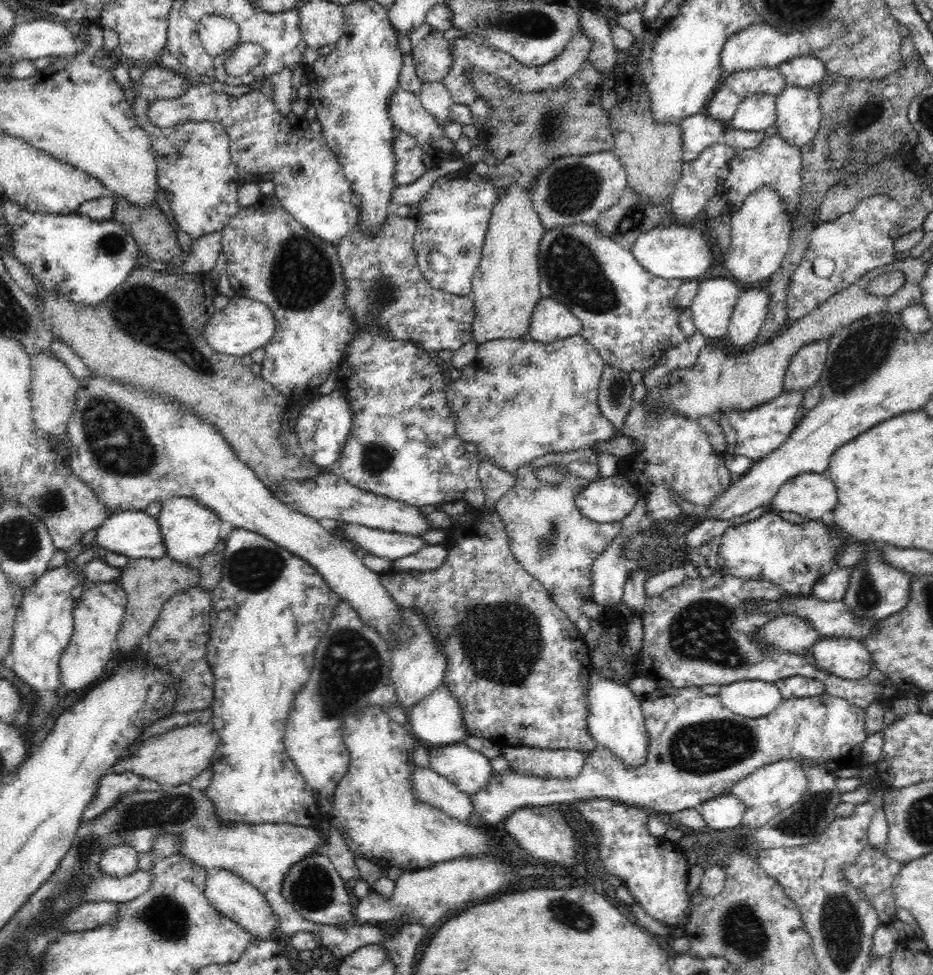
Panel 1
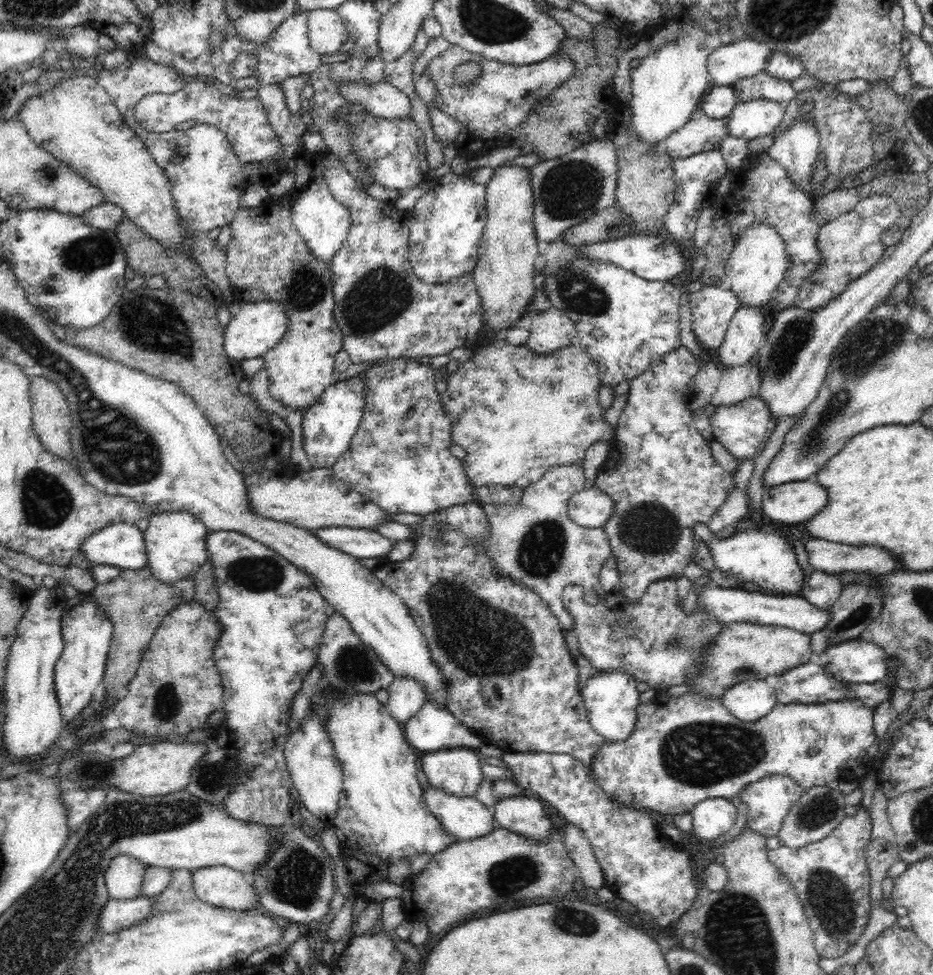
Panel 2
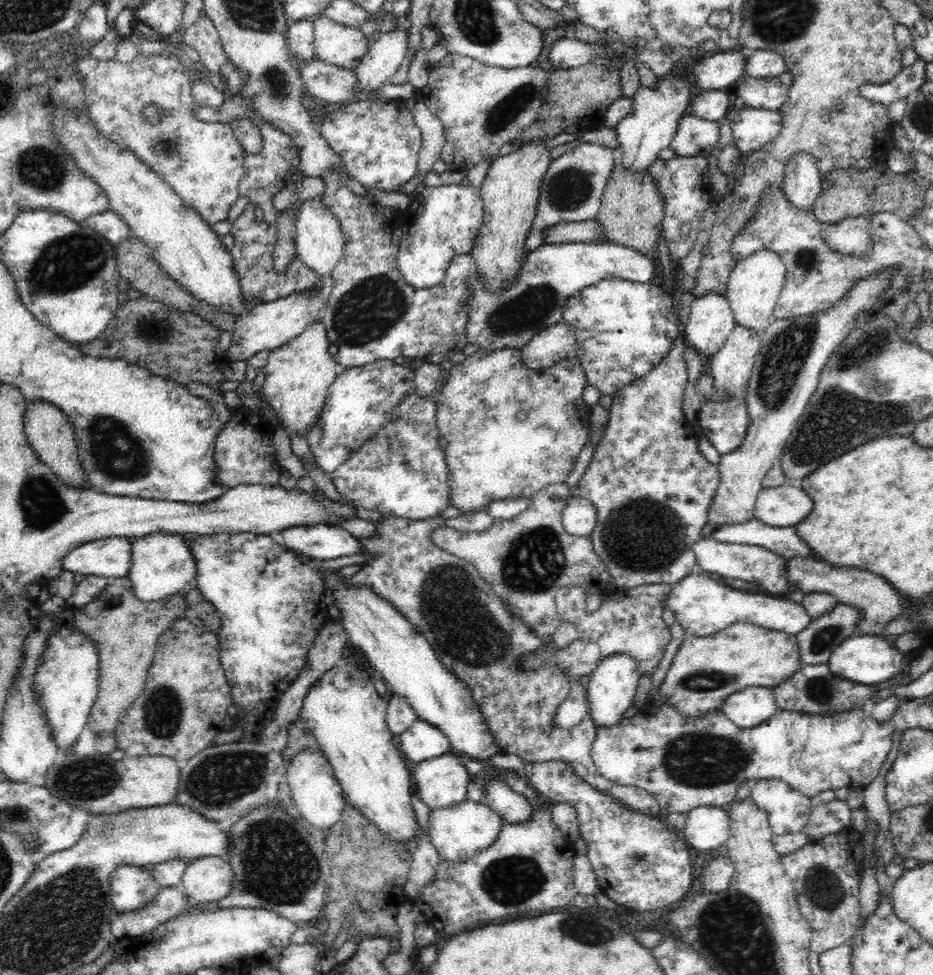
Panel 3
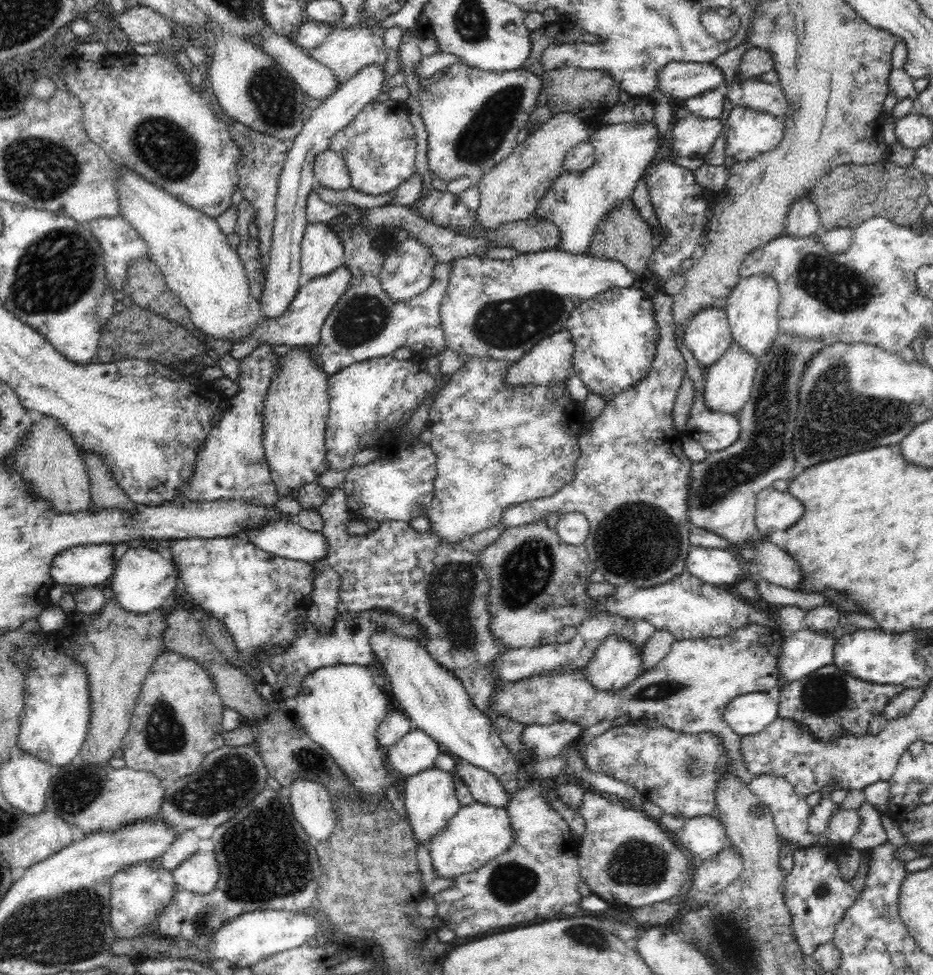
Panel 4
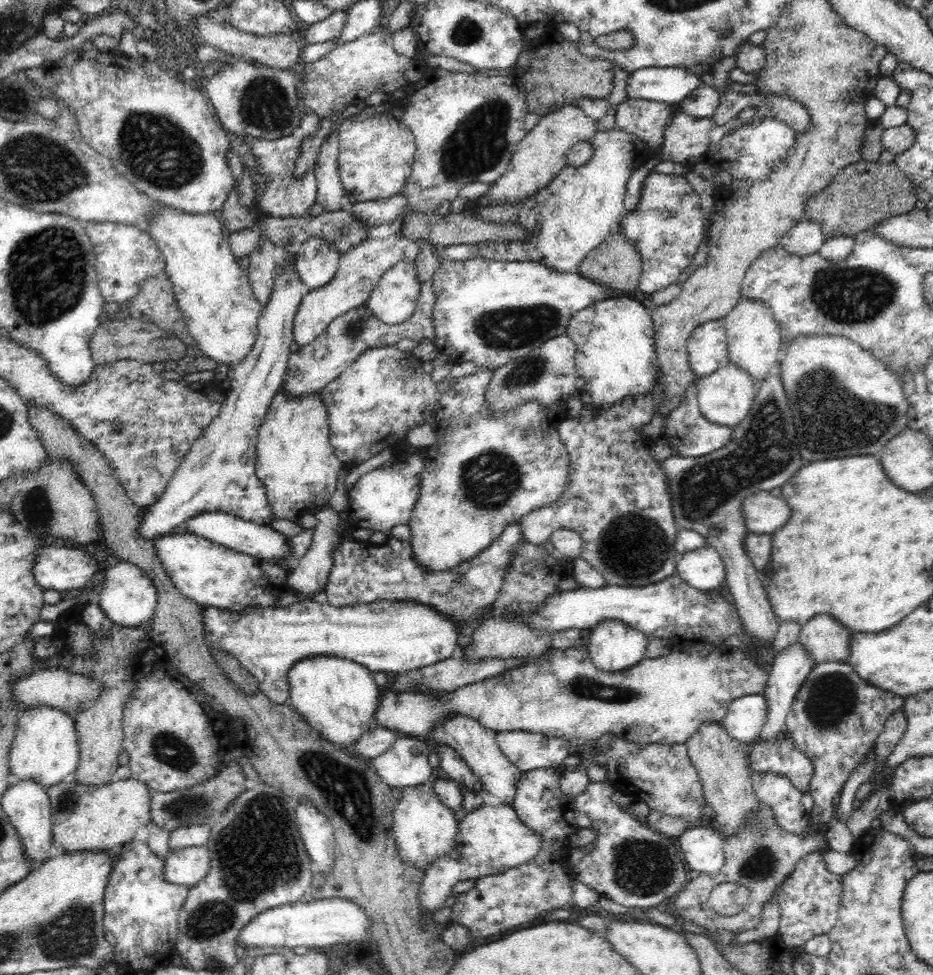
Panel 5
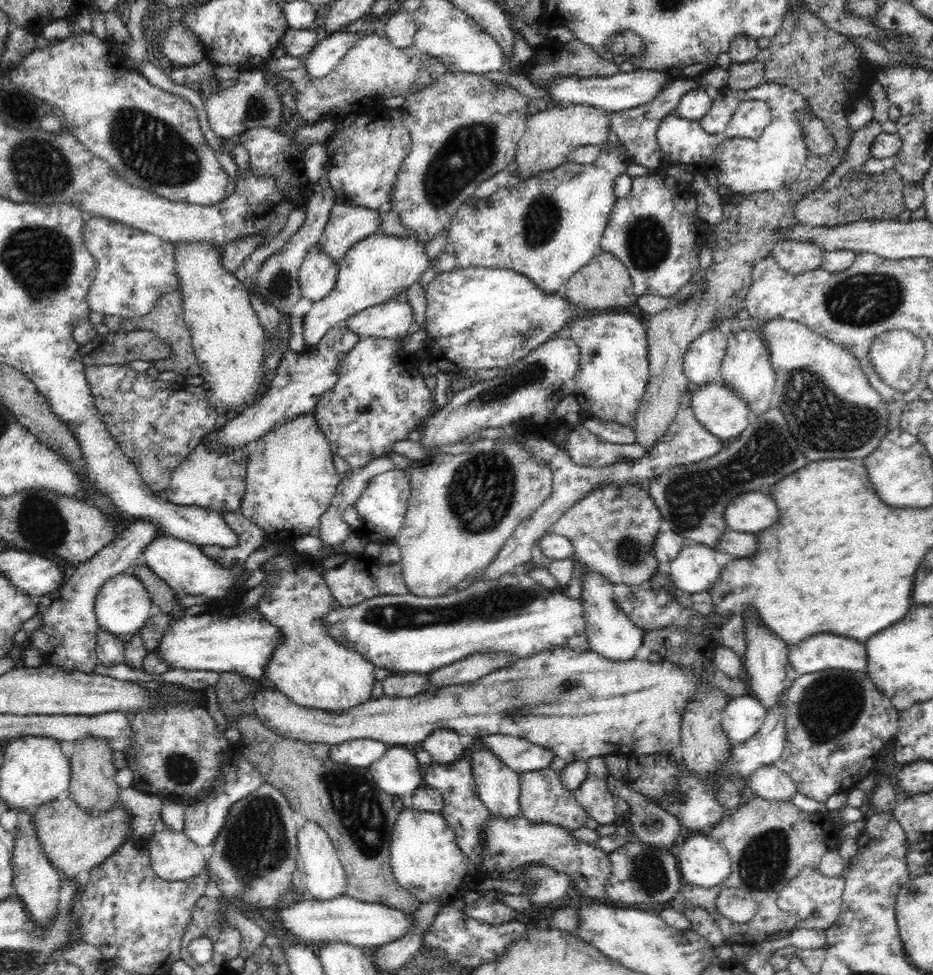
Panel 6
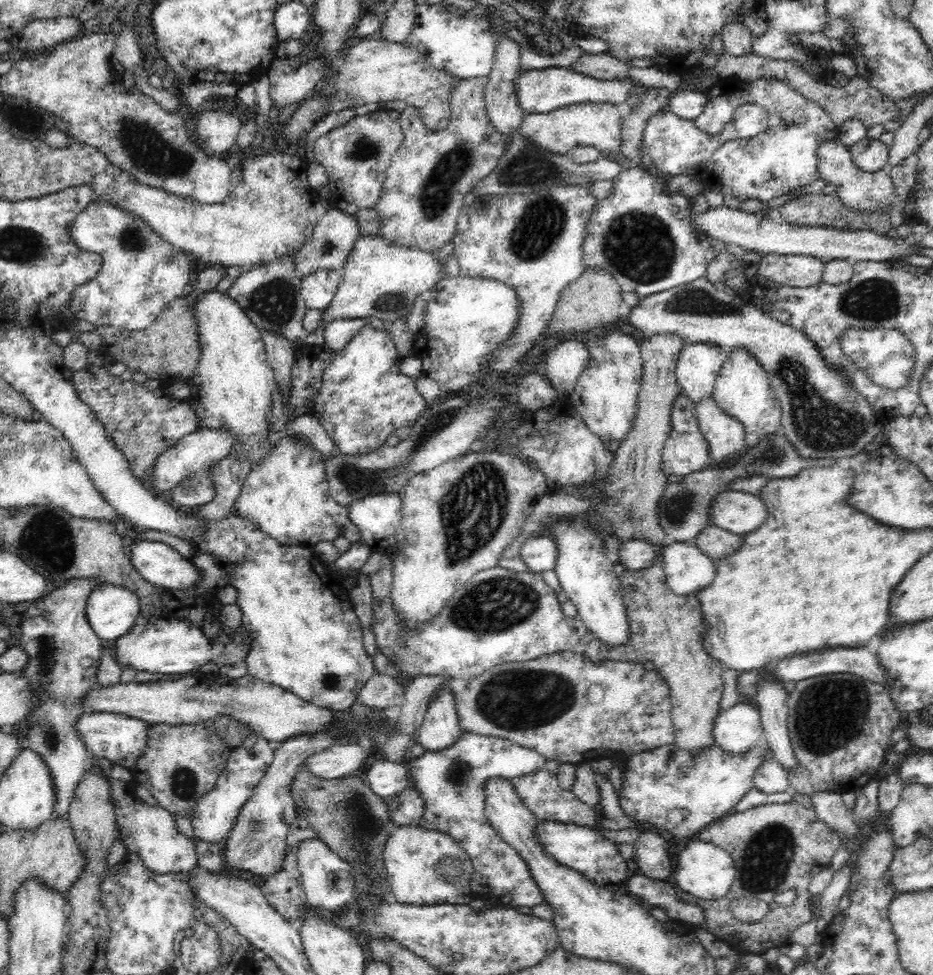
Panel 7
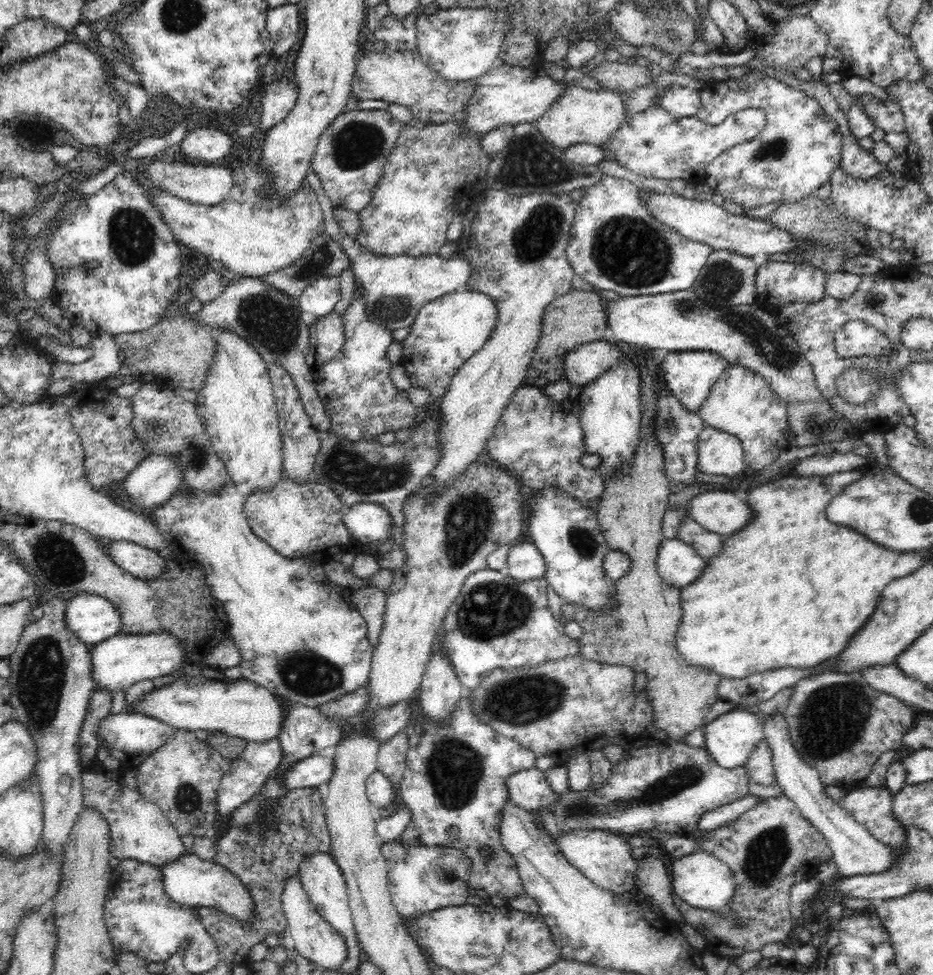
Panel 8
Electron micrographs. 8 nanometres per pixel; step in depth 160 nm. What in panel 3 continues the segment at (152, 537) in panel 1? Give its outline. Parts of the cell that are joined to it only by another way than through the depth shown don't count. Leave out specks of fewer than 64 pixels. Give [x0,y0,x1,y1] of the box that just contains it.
[62,536,132,580]

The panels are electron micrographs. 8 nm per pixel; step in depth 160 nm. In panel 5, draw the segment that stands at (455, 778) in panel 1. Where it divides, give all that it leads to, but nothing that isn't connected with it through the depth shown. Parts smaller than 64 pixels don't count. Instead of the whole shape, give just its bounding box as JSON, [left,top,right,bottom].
[393,780,458,870]

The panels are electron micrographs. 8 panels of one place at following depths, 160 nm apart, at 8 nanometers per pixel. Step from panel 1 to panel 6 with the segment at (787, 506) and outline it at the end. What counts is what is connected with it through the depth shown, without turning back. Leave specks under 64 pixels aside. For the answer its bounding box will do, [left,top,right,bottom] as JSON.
[724,491,779,535]

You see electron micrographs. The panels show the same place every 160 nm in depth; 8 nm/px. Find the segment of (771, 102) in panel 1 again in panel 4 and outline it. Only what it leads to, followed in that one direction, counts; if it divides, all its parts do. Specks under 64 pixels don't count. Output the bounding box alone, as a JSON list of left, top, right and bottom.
[723,106,784,162]

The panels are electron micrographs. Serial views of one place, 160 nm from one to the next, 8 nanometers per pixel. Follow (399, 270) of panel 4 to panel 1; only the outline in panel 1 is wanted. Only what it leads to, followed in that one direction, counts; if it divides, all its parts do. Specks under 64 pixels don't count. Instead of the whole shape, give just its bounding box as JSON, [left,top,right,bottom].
[408,175,497,296]

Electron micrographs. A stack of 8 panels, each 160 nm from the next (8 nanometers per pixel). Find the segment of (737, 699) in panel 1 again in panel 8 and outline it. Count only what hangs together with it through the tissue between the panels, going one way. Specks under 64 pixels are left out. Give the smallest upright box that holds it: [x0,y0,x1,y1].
[704,708,765,768]

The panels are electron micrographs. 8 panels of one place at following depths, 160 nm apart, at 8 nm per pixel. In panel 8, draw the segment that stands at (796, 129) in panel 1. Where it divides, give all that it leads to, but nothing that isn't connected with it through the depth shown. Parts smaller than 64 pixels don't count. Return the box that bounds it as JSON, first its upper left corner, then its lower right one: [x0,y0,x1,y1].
[756,260,826,310]

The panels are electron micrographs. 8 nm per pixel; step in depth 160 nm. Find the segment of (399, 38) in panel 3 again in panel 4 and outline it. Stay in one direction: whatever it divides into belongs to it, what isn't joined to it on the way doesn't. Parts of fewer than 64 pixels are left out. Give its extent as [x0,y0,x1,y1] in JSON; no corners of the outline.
[260,64,384,318]

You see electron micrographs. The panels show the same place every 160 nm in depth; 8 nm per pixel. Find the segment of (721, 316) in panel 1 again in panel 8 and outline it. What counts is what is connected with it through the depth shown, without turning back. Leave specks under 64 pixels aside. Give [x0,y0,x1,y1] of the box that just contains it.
[660,352,727,413]

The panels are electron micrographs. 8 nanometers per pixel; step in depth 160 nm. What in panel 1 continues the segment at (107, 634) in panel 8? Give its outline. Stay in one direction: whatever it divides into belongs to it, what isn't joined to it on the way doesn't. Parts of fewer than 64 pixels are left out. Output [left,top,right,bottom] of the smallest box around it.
[157,497,222,567]

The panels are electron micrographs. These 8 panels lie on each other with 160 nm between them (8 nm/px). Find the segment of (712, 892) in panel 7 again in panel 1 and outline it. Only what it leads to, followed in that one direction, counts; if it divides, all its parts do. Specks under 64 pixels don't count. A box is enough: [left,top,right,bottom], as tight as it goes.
[700,793,745,832]

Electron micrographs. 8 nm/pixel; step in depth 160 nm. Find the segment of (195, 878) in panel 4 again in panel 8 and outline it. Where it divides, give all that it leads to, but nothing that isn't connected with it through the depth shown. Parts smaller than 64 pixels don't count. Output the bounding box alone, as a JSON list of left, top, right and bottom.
[83,762,187,868]

